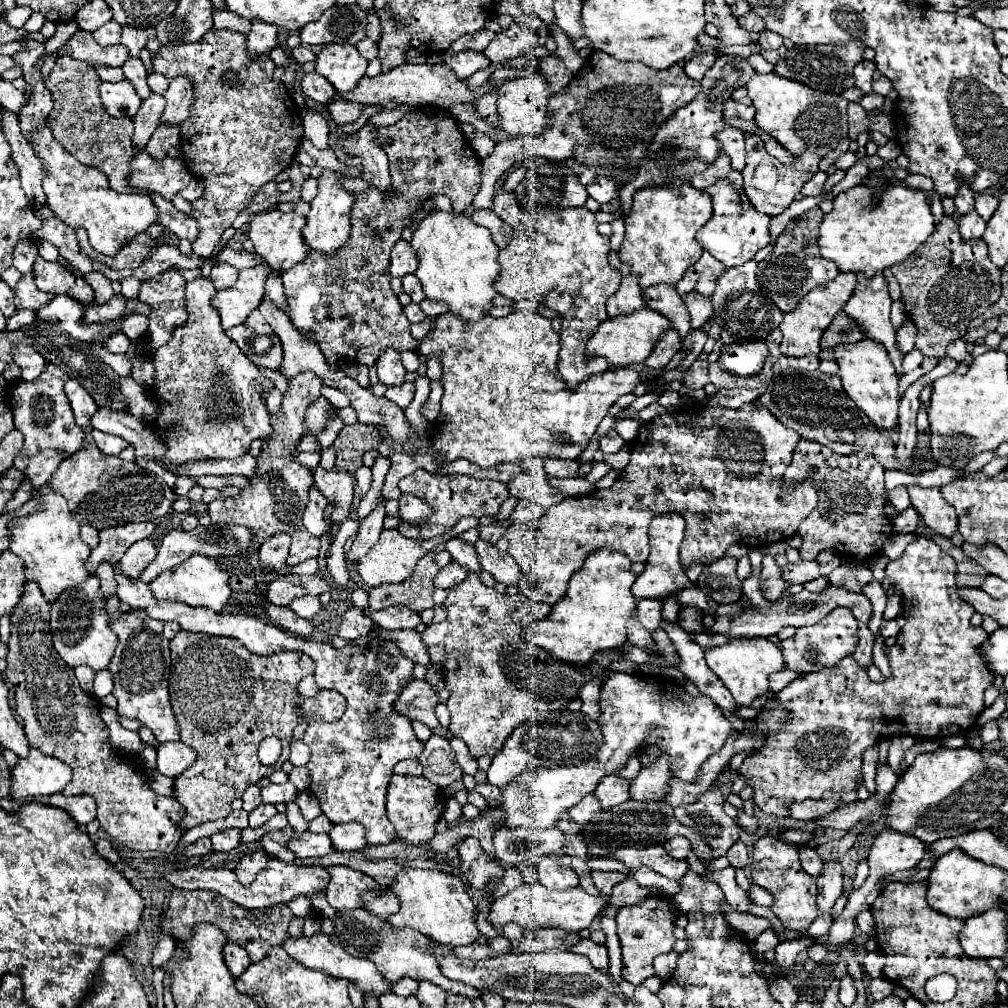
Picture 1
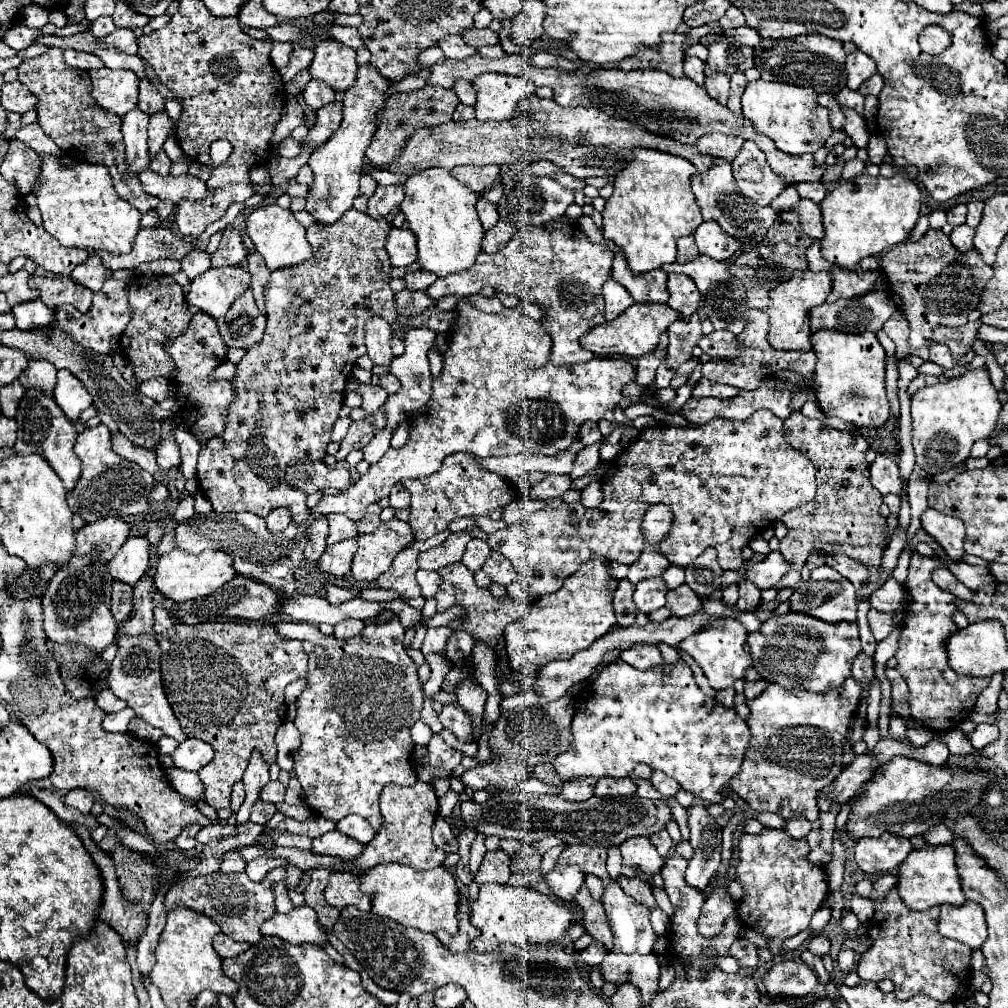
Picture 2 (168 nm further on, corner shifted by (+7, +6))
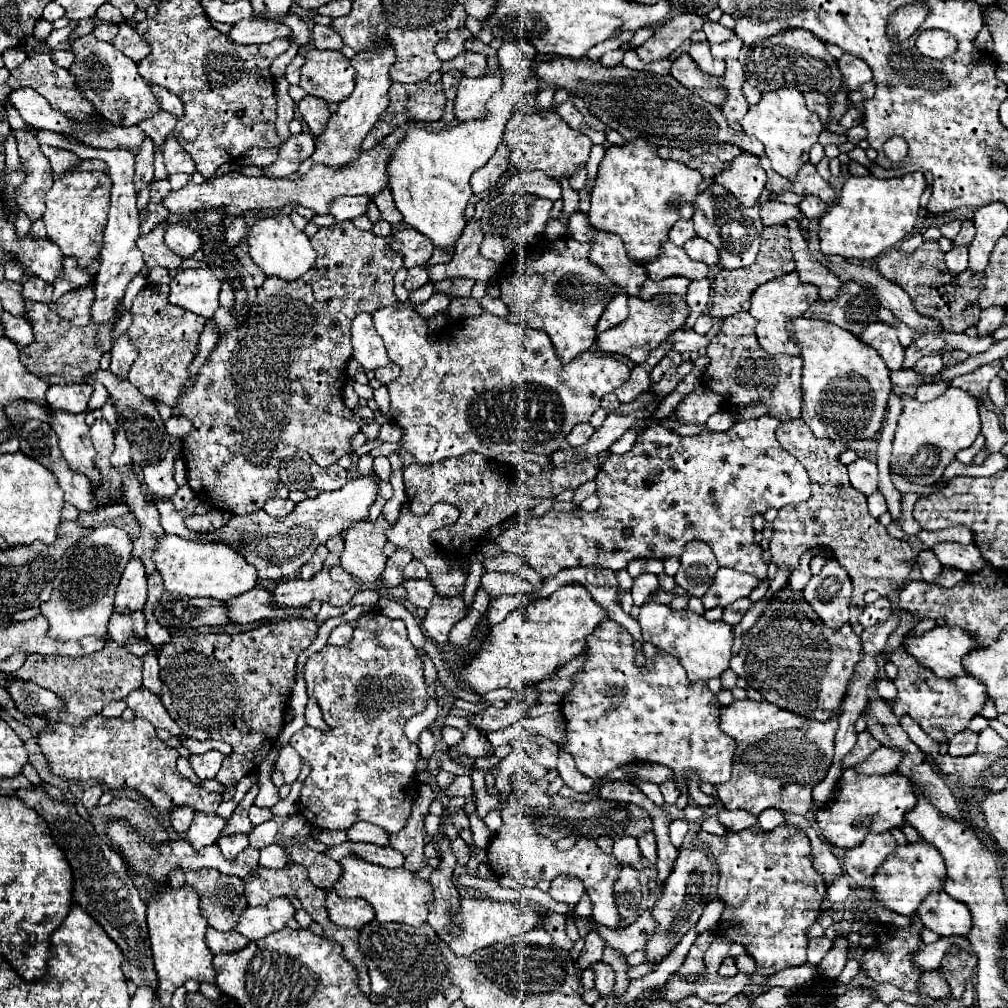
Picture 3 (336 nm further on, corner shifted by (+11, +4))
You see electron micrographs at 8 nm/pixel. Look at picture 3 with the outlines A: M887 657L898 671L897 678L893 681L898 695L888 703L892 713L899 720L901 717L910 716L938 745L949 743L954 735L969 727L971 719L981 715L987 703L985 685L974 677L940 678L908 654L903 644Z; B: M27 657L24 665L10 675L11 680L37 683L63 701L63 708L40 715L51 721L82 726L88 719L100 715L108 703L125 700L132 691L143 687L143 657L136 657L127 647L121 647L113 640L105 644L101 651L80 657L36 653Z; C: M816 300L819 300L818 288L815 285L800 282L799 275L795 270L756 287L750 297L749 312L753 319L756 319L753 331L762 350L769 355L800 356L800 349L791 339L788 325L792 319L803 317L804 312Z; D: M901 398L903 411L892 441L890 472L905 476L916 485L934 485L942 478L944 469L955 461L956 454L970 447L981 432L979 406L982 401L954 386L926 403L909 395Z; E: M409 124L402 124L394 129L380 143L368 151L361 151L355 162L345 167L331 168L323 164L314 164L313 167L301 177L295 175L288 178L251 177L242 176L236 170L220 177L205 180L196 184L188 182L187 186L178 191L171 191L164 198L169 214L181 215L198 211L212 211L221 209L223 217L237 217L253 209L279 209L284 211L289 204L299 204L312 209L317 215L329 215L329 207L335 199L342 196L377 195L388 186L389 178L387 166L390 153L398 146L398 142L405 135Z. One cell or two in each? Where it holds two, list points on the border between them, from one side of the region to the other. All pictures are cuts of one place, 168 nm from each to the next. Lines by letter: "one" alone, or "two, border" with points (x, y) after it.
A: one
B: one
C: one
D: one
E: one

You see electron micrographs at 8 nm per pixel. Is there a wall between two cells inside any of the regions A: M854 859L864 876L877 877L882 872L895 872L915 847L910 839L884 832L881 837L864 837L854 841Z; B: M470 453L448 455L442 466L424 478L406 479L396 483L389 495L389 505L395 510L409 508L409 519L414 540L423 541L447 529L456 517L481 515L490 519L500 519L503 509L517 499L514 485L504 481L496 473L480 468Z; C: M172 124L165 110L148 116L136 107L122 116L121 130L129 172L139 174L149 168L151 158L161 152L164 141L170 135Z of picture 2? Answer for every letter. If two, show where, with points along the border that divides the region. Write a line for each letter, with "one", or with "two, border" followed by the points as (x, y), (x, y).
A: one
B: two, border (399, 481), (409, 493), (409, 507)
C: two, border (149, 116), (146, 134), (150, 158)

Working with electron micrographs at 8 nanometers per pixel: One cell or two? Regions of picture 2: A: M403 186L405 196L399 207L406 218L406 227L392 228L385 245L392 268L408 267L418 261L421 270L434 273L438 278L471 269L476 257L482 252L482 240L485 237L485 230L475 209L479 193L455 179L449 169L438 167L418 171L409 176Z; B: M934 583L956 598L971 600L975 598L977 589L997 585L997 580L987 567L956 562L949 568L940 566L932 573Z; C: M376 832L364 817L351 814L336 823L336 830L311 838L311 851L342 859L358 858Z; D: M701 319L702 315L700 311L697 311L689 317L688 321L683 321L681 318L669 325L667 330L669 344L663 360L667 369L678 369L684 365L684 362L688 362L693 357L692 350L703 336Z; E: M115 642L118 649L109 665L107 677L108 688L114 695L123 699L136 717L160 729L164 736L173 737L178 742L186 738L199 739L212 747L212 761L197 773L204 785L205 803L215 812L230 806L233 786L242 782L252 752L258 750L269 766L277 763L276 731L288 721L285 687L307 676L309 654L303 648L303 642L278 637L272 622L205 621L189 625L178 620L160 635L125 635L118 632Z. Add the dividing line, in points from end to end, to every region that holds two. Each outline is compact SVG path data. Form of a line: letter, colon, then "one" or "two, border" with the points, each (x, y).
A: two, border (406, 227), (415, 237), (417, 260)
B: two, border (949, 568), (949, 571), (955, 578), (975, 591)
C: two, border (335, 830), (350, 836), (364, 844)
D: one
E: two, border (156, 635), (161, 649), (160, 673), (163, 691), (180, 730), (187, 737)

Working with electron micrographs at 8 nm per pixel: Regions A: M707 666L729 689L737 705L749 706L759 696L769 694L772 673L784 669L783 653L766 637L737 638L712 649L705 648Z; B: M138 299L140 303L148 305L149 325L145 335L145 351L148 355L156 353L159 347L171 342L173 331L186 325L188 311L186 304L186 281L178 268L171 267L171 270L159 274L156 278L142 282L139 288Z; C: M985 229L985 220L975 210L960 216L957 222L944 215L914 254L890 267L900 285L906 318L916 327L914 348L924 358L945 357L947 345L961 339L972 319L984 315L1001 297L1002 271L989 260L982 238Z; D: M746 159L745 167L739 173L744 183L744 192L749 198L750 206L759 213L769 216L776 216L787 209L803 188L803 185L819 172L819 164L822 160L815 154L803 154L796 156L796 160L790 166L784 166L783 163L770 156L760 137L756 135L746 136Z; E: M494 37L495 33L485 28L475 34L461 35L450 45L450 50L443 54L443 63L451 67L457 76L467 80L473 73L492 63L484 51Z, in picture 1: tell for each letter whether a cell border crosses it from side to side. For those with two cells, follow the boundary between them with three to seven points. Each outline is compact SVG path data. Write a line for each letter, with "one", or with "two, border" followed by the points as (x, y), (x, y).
A: one
B: one
C: two, border (956, 222), (960, 237), (964, 241), (982, 238)
D: one
E: two, border (450, 50), (472, 49), (483, 52)

